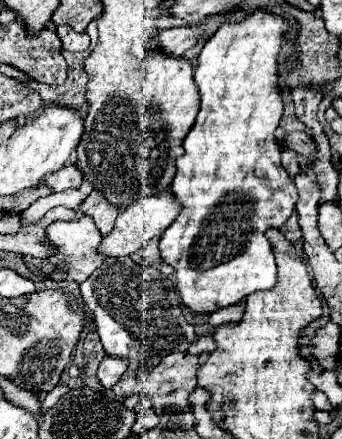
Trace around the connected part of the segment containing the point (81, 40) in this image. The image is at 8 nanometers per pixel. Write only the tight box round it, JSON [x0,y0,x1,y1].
[54,26,90,52]

